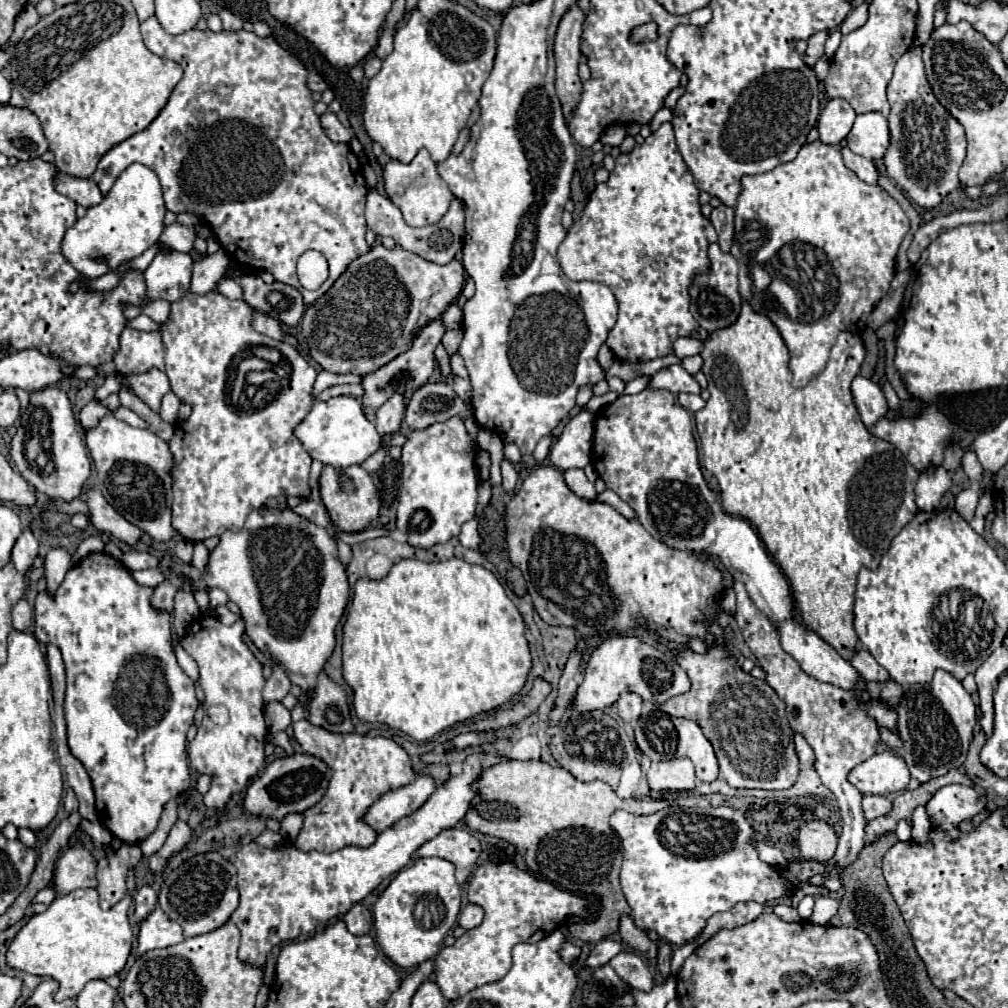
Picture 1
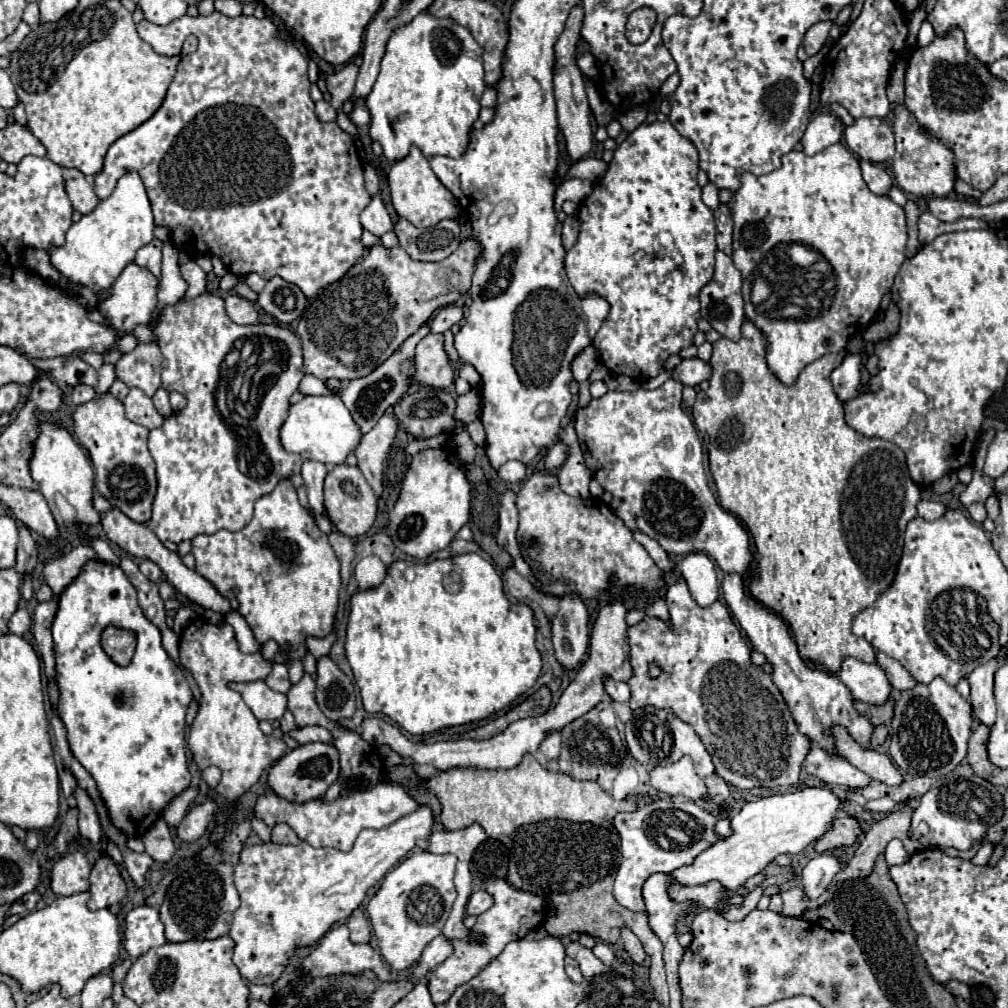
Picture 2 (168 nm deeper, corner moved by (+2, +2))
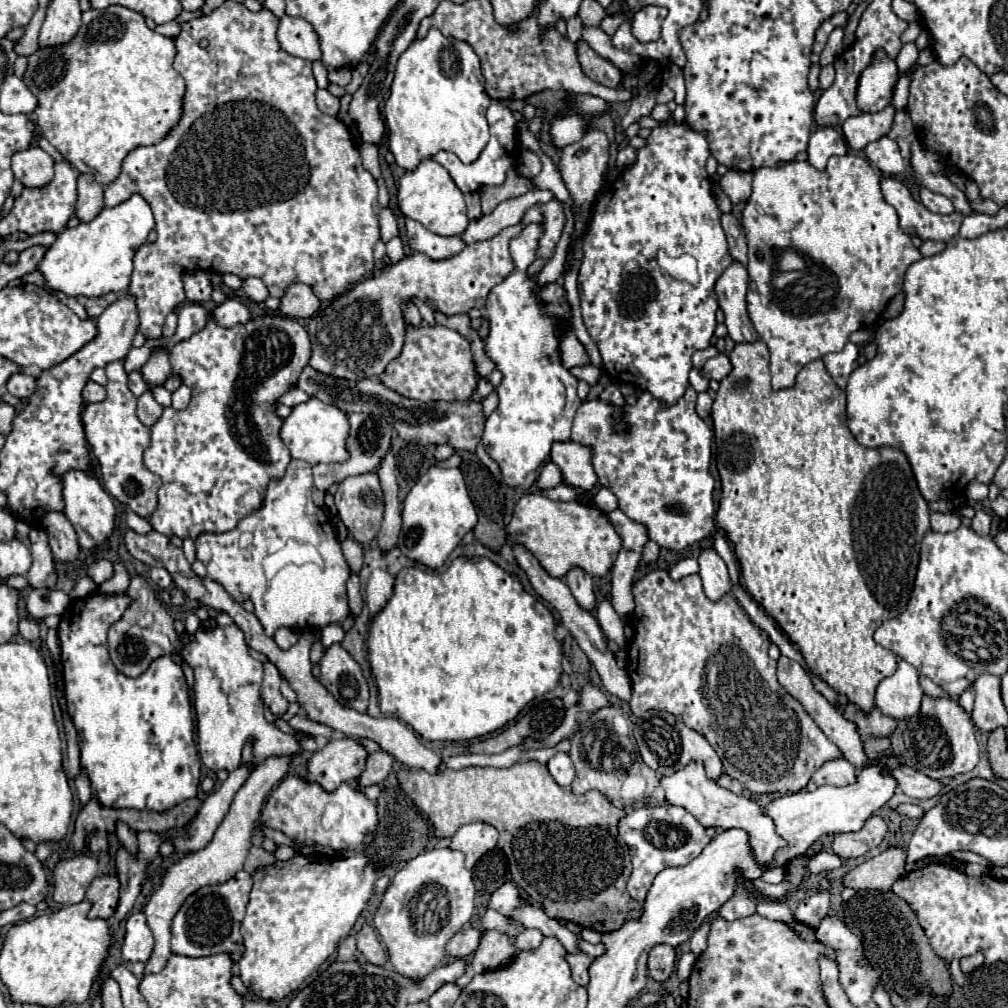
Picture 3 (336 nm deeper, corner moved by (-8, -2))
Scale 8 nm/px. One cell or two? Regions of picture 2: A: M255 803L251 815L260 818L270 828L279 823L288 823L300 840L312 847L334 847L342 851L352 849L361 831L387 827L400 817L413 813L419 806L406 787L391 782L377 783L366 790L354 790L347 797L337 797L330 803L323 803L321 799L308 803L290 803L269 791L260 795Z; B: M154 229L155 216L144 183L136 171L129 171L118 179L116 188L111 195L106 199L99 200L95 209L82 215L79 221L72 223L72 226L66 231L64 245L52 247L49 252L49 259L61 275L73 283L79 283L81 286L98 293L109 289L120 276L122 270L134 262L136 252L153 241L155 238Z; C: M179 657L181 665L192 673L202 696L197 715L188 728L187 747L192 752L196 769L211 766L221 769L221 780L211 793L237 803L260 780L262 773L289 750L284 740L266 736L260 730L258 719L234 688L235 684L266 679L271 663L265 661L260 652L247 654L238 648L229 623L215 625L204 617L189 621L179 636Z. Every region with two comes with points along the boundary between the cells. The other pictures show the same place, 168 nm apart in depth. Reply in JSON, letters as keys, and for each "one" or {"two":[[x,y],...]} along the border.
{"A":"one","B":"one","C":"one"}

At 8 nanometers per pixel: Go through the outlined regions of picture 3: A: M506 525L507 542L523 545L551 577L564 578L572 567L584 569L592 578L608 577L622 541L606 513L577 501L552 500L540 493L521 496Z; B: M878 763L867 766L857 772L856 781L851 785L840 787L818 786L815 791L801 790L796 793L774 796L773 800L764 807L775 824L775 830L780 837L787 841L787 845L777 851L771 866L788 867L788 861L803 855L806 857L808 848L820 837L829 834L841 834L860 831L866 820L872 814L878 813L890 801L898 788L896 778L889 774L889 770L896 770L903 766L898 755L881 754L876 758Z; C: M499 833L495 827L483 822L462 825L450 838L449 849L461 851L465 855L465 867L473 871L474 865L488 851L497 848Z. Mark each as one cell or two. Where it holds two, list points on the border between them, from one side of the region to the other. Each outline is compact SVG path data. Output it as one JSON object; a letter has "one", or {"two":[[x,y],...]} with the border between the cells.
{"A":"one","B":"one","C":"one"}

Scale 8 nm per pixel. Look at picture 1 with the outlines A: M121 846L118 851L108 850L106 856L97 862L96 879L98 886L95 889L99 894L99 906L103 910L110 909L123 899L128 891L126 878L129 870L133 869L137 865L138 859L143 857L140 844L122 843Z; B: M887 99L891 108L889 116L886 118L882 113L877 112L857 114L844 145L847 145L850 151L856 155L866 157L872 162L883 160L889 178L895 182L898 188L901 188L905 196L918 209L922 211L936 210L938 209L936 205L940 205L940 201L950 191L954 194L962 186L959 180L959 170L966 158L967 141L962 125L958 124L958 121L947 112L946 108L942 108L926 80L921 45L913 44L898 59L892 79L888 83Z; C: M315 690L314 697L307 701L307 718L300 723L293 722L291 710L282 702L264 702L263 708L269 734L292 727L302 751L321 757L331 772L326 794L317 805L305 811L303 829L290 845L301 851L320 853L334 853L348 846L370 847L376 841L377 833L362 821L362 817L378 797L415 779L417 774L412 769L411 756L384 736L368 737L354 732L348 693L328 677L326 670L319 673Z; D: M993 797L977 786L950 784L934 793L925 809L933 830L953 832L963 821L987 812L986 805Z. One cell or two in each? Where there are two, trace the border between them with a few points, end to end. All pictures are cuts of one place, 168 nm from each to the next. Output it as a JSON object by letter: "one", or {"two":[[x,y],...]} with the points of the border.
{"A":"one","B":{"two":[[887,118],[889,147],[882,157],[883,159]]},"C":{"two":[[306,718],[313,724],[332,732],[353,732]]},"D":"one"}

